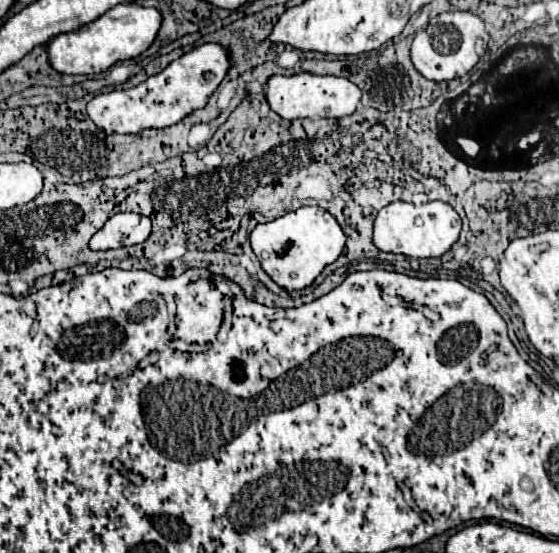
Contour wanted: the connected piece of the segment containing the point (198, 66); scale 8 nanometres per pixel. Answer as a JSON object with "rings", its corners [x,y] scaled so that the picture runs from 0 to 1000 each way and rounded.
{"rings":[[[365,78],[315,110],[308,110],[293,128],[261,143],[258,150],[236,161],[204,161],[182,172],[172,172],[157,186],[157,212],[190,241],[250,241],[258,233],[297,233],[322,222],[333,208],[351,197],[369,193],[379,168],[390,161],[404,132],[411,128],[411,92],[394,78]]]}

